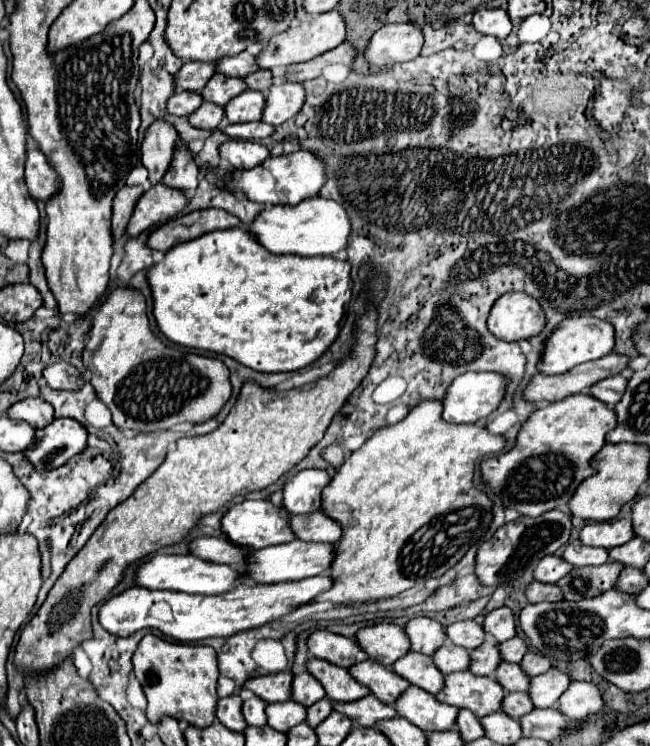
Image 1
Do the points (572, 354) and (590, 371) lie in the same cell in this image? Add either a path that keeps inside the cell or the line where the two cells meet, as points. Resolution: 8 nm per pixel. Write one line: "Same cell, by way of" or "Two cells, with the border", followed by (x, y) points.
Two cells, with the border (538, 373), (548, 375), (564, 374), (575, 366), (585, 362), (597, 361), (599, 358), (604, 358), (607, 354), (612, 353)

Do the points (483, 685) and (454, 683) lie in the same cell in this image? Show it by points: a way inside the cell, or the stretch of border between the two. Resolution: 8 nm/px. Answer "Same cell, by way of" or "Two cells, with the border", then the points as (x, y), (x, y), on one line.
Same cell, by way of (465, 681)

